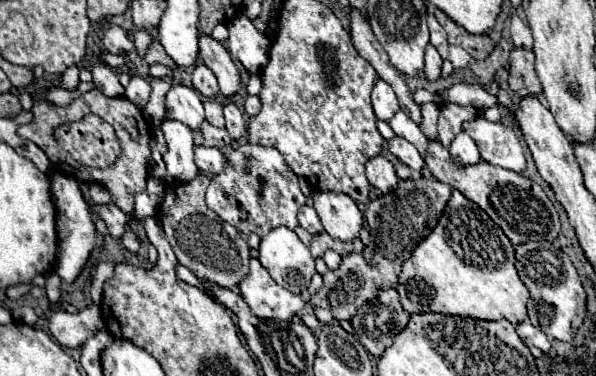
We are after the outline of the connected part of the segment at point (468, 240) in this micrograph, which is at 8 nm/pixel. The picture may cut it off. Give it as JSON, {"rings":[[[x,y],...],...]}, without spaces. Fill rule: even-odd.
{"rings":[[[457,189],[429,237],[417,245],[403,263],[397,293],[407,313],[441,313],[471,319],[509,319],[519,325],[527,319],[529,291],[521,283],[515,269],[515,251],[507,235],[491,221],[491,217],[465,199]]]}

